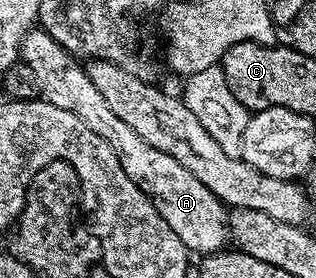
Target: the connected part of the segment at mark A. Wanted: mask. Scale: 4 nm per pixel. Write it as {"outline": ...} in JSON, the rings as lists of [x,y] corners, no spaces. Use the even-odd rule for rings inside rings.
{"outline":[[[34,27],[23,39],[20,60],[31,67],[40,100],[55,103],[55,107],[63,107],[63,111],[71,111],[71,115],[79,115],[79,119],[83,119],[83,123],[87,123],[99,139],[111,143],[111,151],[115,151],[123,171],[127,171],[127,179],[131,179],[131,183],[135,183],[152,199],[159,215],[166,220],[171,231],[183,240],[187,250],[204,255],[226,248],[231,237],[226,206],[199,179],[195,179],[183,163],[171,159],[171,155],[163,155],[163,151],[139,139],[139,135],[135,135],[135,131],[131,131],[131,127],[127,127],[127,123],[123,123],[123,119],[107,107],[95,83],[91,83],[88,68],[80,65],[74,54],[68,53],[46,29]]]}

